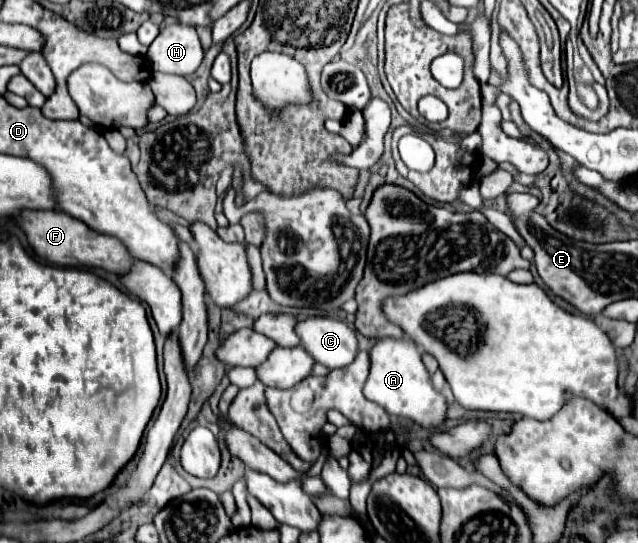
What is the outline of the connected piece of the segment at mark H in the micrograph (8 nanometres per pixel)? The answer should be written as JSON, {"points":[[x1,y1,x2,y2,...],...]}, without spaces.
{"points":[[169,25,149,45,147,59,155,71,189,77,203,61,203,47,193,27]]}

